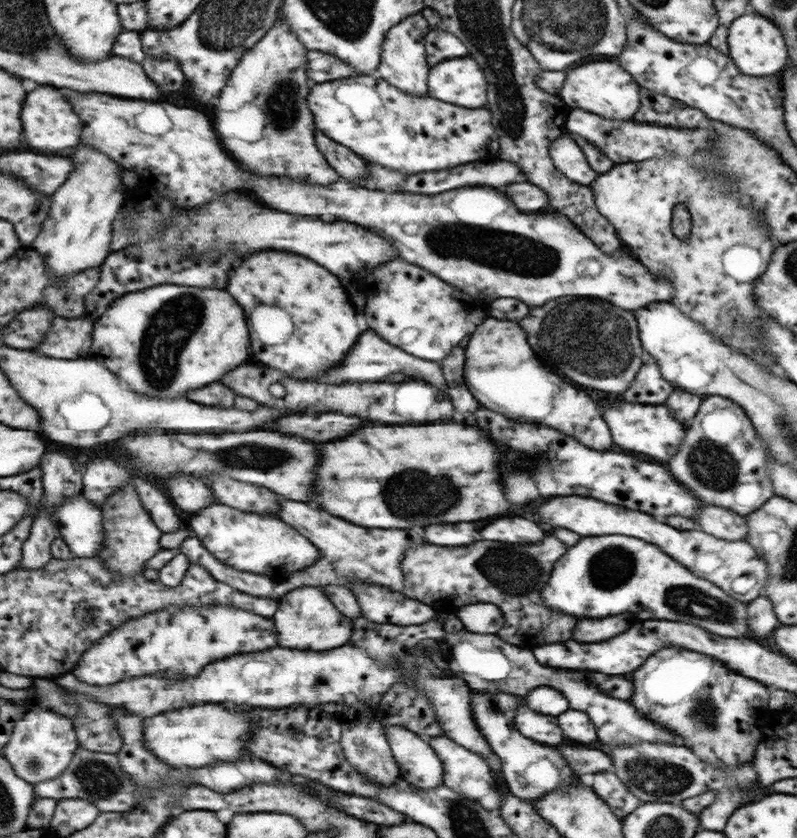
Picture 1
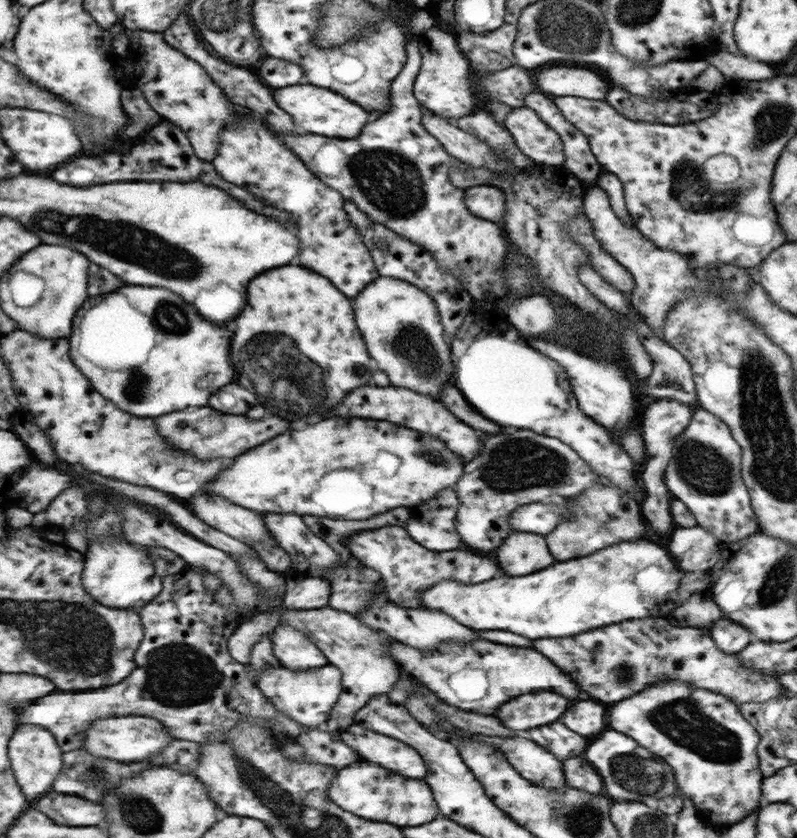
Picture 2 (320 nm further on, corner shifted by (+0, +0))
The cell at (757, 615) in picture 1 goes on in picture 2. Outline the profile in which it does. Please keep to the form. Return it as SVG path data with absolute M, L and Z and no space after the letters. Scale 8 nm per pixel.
M726 618L717 619L705 631L716 647L727 654L738 653L753 640L744 626Z

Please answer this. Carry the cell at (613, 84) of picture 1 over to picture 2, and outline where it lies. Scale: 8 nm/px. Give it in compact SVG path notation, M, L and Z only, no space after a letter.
M546 68L534 70L539 93L553 97L576 96L589 100L603 100L609 88L607 79L597 71L585 68Z

